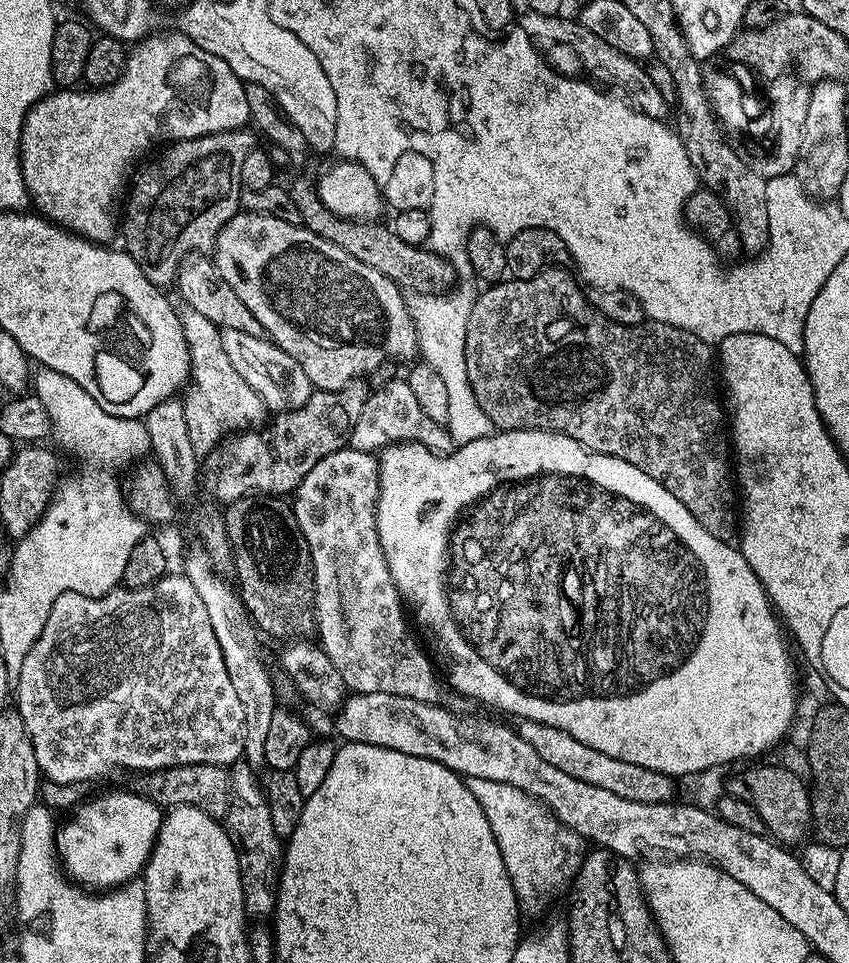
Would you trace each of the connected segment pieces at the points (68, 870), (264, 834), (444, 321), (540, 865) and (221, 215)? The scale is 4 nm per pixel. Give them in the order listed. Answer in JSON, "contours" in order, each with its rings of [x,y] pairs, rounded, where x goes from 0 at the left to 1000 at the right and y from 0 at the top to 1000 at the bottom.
{"contours":[[[[122,822],[119,827],[111,828],[110,831],[102,831],[100,830],[90,836],[87,842],[81,846],[86,847],[77,856],[72,855],[69,857],[66,866],[66,888],[80,913],[104,924],[131,924],[141,921],[150,914],[161,913],[168,907],[170,898],[174,896],[174,892],[179,886],[179,880],[184,876],[184,864],[188,860],[191,850],[190,836],[183,835],[173,826],[166,825],[164,827],[160,822]]],[[[286,787],[272,794],[273,832],[261,855],[280,887],[289,952],[293,956],[302,955],[297,957],[311,957],[314,951],[317,954],[325,946],[325,924],[330,921],[330,900],[335,898],[336,877],[332,875],[331,868],[323,866],[323,854],[318,854],[318,837],[311,828],[311,819],[304,806],[302,810],[302,806],[297,802],[300,802],[298,794]]],[[[529,302],[527,305],[485,305],[479,308],[481,324],[485,328],[485,333],[490,340],[490,356],[492,358],[494,369],[498,377],[505,378],[521,393],[525,399],[527,421],[529,422],[525,444],[528,453],[534,457],[534,462],[541,463],[563,459],[563,455],[572,455],[581,452],[582,445],[577,434],[572,434],[572,426],[563,422],[558,413],[556,398],[549,388],[549,334],[556,321],[558,310],[557,304]]],[[[558,806],[550,807],[549,813],[563,837],[568,837],[568,845],[572,845],[577,862],[582,862],[596,908],[601,908],[601,916],[605,920],[608,936],[618,948],[638,946],[649,930],[673,919],[676,907],[686,896],[689,873],[660,855],[636,832],[610,820],[610,816]]],[[[277,133],[270,137],[253,137],[199,148],[192,155],[194,158],[166,183],[164,180],[159,184],[148,208],[148,219],[144,224],[144,245],[146,241],[147,253],[145,256],[151,265],[158,268],[167,285],[172,285],[174,292],[185,299],[193,301],[197,300],[197,295],[206,296],[212,276],[219,267],[249,263],[254,256],[254,248],[261,235],[266,235],[266,231],[271,231],[271,226],[276,226],[278,221],[284,219],[285,168],[290,165],[290,160],[294,160],[304,150],[303,142],[293,137],[287,133]]]]}

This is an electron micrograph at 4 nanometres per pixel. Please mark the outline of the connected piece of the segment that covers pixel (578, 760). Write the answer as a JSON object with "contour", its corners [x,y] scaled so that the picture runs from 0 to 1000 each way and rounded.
{"contour":[[[612,748],[607,758],[638,788],[648,791],[648,795],[657,795],[662,804],[671,804],[671,808],[681,808],[681,812],[695,812],[695,816],[718,820],[718,825],[728,825],[728,829],[737,829],[742,833],[781,835],[793,830],[793,807],[761,800],[761,795],[747,795],[744,791],[718,787],[718,783],[704,783],[704,779],[695,779],[695,775],[686,775],[686,771],[671,766],[667,758],[657,758],[628,748]]]}

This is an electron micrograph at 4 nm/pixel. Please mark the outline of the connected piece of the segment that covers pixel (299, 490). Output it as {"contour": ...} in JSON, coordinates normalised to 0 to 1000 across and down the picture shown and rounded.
{"contour":[[[406,463],[393,471],[384,471],[356,496],[343,516],[349,551],[358,558],[363,578],[367,580],[370,656],[373,661],[377,659],[377,674],[393,690],[393,696],[403,700],[406,715],[416,720],[469,721],[512,731],[519,726],[519,703],[505,678],[495,674],[481,653],[482,641],[459,600],[443,553],[446,506],[444,475]]]}

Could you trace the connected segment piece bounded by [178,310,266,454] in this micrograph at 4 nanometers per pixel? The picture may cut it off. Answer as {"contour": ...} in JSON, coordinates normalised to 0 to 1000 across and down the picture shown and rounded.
{"contour":[[[217,322],[217,325],[213,323],[210,329],[221,356],[224,383],[224,394],[214,407],[219,447],[224,447],[224,459],[232,470],[245,471],[265,451],[305,441],[302,439],[313,432],[313,425],[309,413],[304,413],[304,409],[299,409],[299,405],[290,401],[285,388],[280,388],[271,372],[266,372],[266,363],[261,363],[259,354],[259,342],[238,330],[238,326],[225,322]]]}

